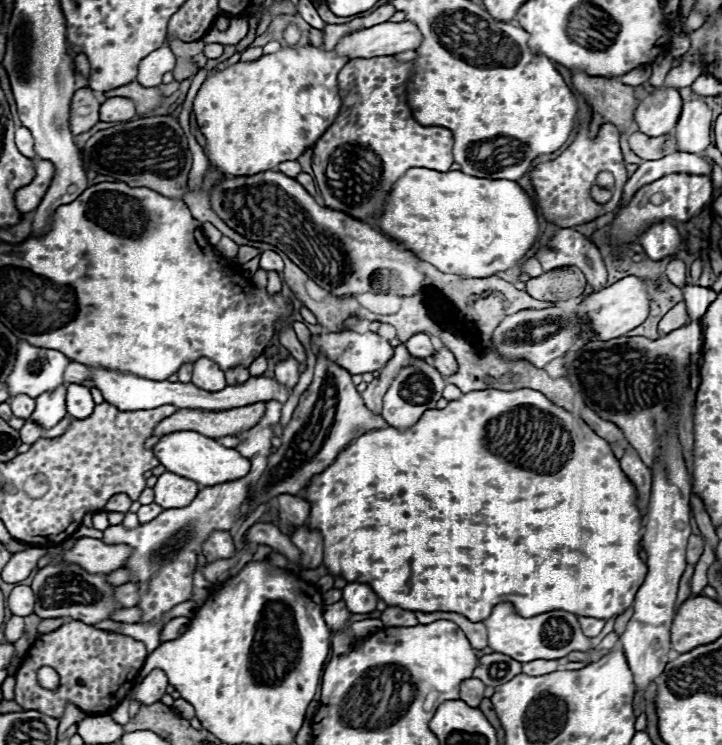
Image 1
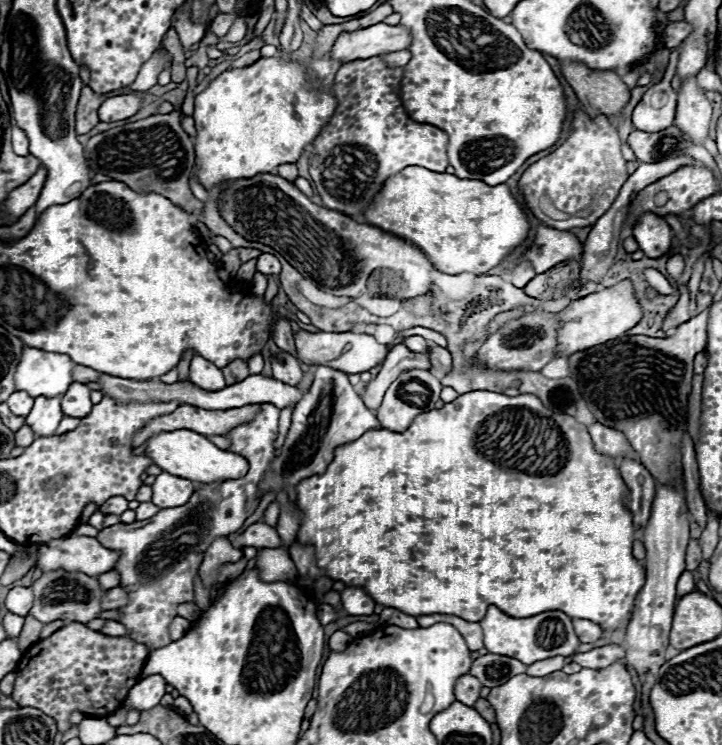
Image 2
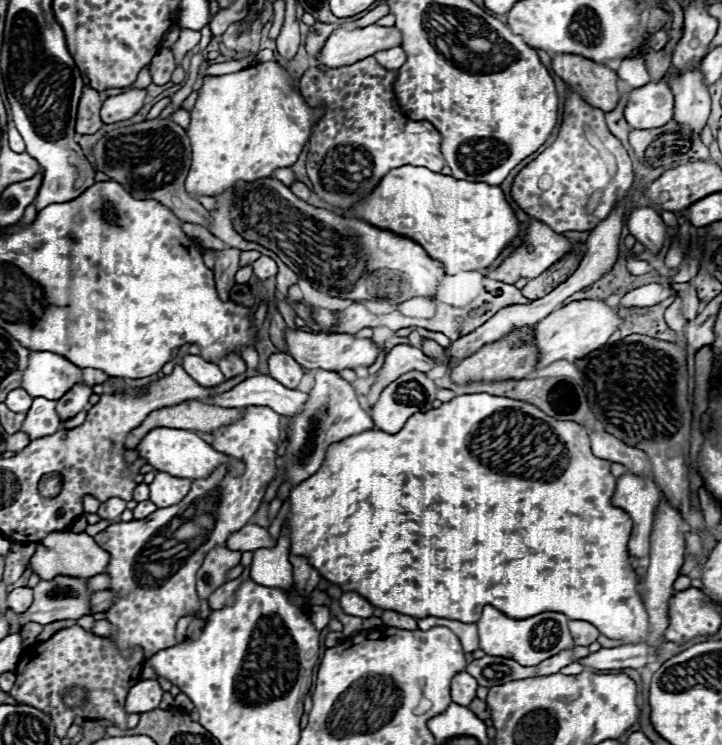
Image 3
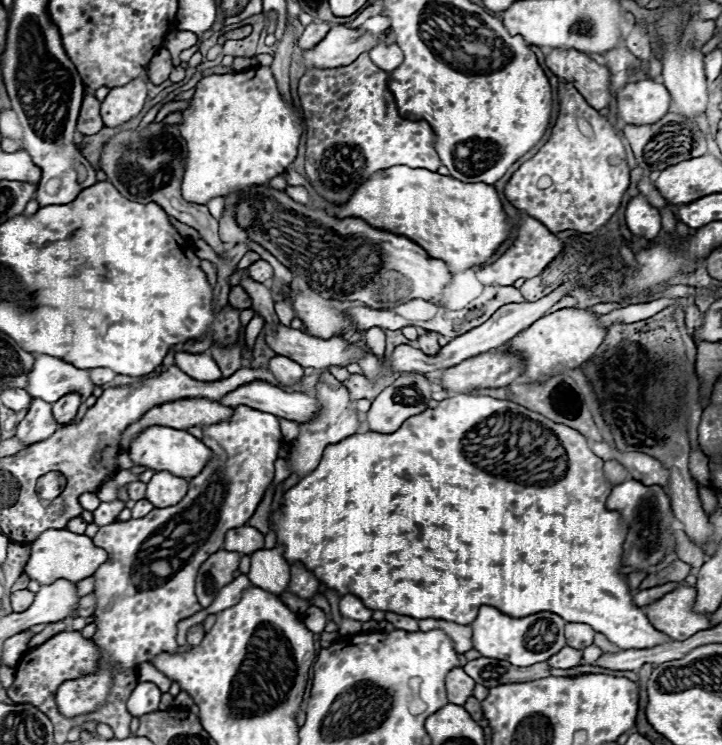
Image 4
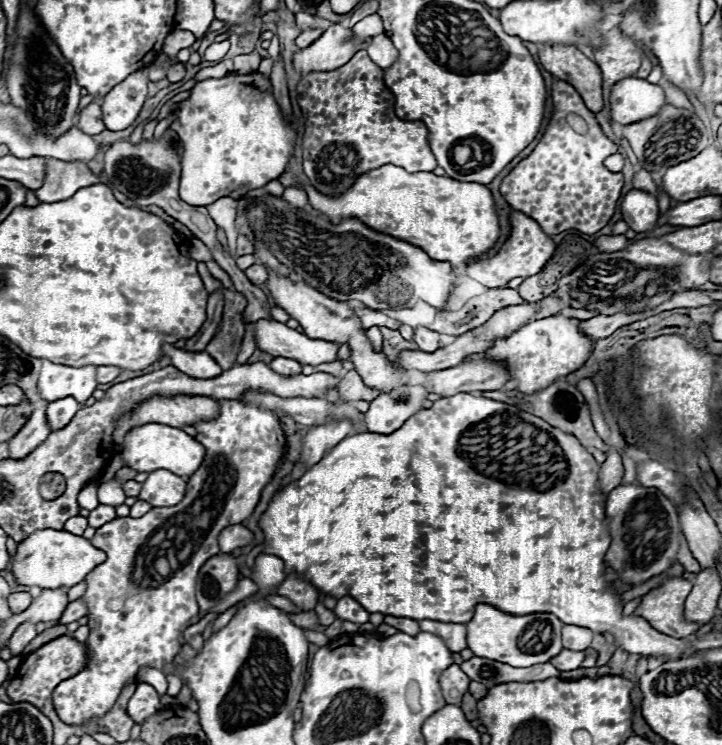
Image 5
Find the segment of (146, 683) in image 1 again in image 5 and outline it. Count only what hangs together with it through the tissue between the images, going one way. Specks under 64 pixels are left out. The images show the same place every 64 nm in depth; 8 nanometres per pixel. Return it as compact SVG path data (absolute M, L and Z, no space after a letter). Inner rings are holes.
M138 684L134 696L128 702L128 714L134 722L142 724L146 718L154 716L160 706L160 696L150 684Z

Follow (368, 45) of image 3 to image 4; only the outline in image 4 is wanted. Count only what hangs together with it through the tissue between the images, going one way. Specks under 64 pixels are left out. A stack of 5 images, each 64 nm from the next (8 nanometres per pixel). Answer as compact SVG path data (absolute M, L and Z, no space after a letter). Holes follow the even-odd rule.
M342 24L332 26L326 38L312 50L304 52L308 68L340 68L352 64L362 52L370 52L380 44L394 44L396 36L388 28L378 34L370 34L358 28L346 28Z

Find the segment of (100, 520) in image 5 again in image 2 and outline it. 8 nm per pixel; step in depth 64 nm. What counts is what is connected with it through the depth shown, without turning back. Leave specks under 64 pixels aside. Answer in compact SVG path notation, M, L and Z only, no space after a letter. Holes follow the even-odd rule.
M114 496L100 506L100 512L104 514L122 514L124 510L128 510L128 500L124 496Z

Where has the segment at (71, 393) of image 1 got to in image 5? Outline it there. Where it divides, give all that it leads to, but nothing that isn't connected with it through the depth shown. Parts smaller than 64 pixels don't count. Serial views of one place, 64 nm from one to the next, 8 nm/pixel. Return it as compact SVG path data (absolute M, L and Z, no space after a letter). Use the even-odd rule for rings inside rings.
M66 396L62 400L54 400L54 402L48 404L46 420L48 420L52 430L60 430L60 428L64 428L74 418L74 414L78 410L80 410L78 402L72 396Z

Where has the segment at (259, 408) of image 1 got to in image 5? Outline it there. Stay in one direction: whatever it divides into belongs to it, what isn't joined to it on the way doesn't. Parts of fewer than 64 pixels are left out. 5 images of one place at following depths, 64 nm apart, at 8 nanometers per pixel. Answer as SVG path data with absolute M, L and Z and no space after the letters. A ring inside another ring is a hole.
M172 396L152 398L124 416L114 430L114 442L122 444L124 436L142 424L166 424L172 428L192 426L198 420L214 420L218 416L218 400L206 396Z

